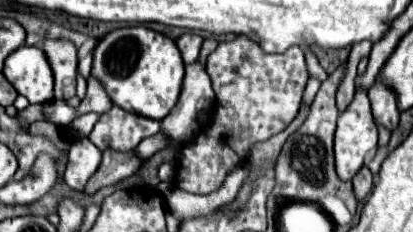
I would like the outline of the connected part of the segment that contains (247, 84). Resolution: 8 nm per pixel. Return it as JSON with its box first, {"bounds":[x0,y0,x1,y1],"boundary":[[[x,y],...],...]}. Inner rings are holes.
{"bounds":[175,35,309,195],"boundary":[[[243,35],[219,43],[207,59],[207,73],[217,95],[213,121],[205,131],[183,145],[183,157],[177,163],[175,177],[179,189],[199,195],[219,189],[225,175],[247,159],[255,143],[281,133],[297,117],[301,95],[309,79],[305,55],[299,47],[291,47],[285,53],[265,53],[255,41]]]}

